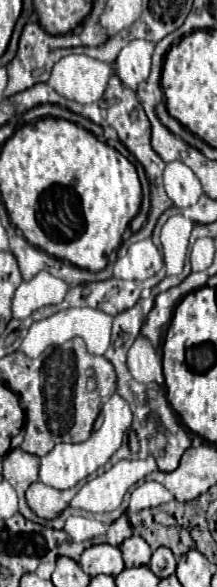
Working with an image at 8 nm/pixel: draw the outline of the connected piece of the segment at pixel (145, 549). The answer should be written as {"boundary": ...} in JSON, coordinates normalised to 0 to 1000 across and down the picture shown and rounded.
{"boundary":[[[608,911],[590,915],[562,928],[553,928],[553,939],[571,945],[571,959],[581,966],[636,966],[636,963],[673,963],[700,949],[700,935],[682,932],[682,925],[636,915],[636,911]]]}

